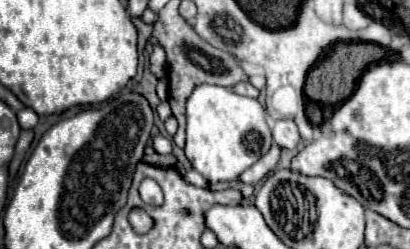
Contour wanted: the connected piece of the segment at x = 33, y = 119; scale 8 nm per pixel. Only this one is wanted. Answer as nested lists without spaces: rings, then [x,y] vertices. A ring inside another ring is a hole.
[[[28,107],[17,112],[17,119],[22,129],[33,129],[38,123],[38,115]]]

